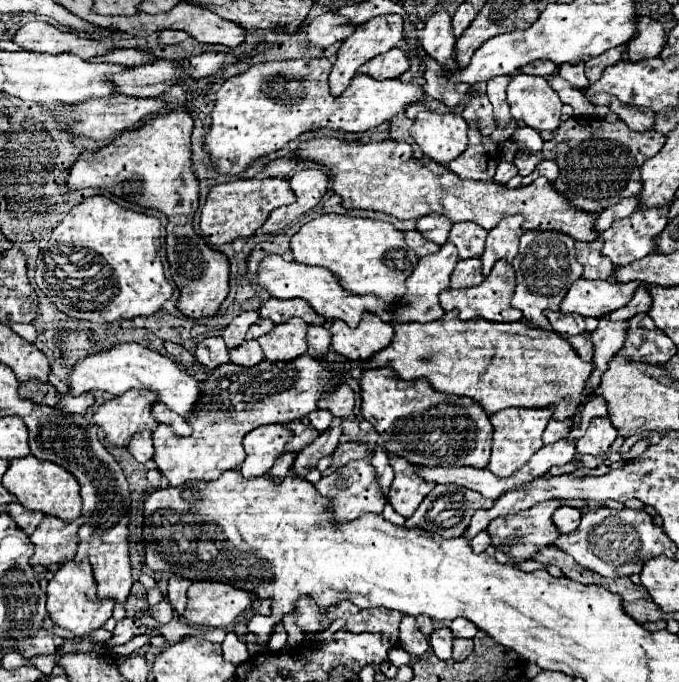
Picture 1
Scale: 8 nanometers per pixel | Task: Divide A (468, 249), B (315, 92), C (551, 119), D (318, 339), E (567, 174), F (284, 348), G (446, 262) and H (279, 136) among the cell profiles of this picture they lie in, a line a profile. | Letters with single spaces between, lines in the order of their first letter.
A
B H
C
D
E
F
G

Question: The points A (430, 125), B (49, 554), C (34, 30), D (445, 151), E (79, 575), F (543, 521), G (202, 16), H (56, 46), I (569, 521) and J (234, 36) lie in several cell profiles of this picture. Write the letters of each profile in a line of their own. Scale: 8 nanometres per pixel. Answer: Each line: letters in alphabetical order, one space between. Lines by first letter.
A D
B
C H
E
F
G J
I

